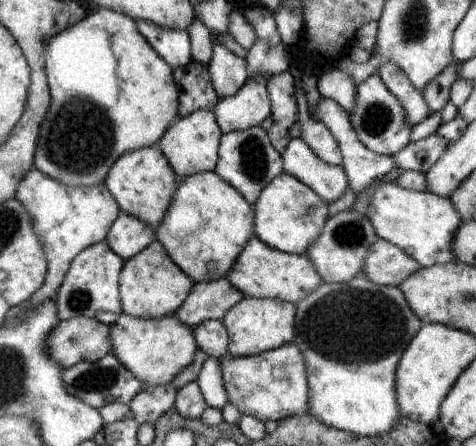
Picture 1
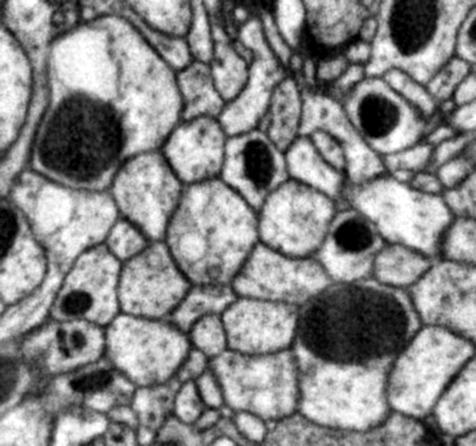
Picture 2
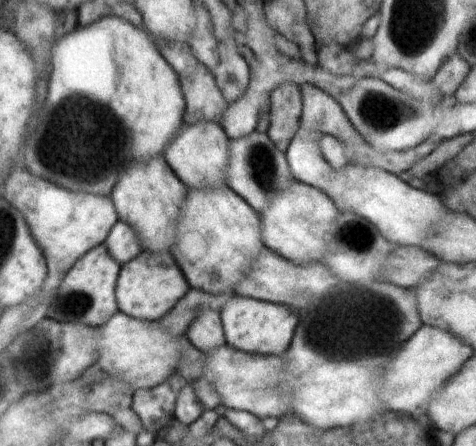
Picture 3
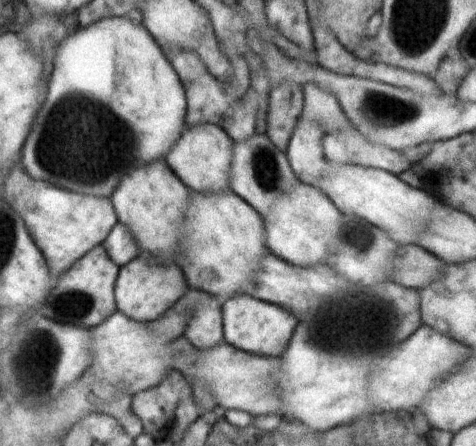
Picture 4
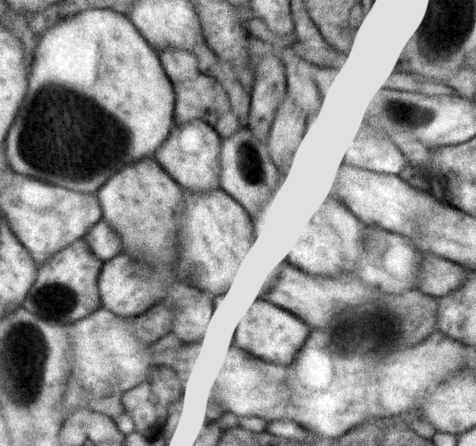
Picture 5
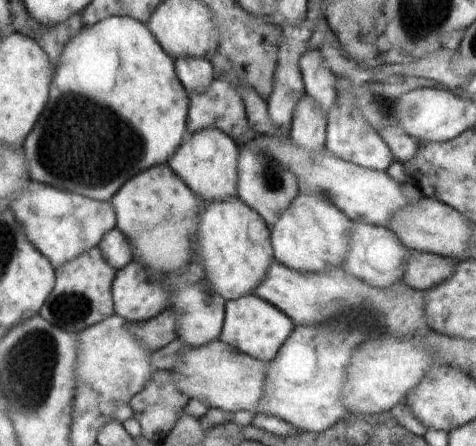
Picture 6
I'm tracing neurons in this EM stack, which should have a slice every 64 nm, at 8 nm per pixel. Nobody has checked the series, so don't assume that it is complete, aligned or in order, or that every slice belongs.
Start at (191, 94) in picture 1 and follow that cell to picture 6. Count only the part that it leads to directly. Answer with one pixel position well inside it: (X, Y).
(248, 54)

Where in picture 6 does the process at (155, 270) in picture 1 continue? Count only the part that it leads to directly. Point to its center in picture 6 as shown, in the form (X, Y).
(136, 296)

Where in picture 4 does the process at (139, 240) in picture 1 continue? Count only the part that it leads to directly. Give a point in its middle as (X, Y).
(119, 245)

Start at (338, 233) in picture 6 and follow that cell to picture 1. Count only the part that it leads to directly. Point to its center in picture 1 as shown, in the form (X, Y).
(288, 214)

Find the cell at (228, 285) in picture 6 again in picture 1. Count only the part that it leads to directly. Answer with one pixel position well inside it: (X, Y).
(208, 225)

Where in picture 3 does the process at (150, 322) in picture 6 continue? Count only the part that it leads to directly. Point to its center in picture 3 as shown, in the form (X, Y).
(175, 322)

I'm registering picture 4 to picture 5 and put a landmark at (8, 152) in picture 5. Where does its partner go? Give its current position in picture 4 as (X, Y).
(25, 159)

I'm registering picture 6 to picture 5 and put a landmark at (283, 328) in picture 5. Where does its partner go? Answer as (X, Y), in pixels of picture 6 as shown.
(269, 322)

